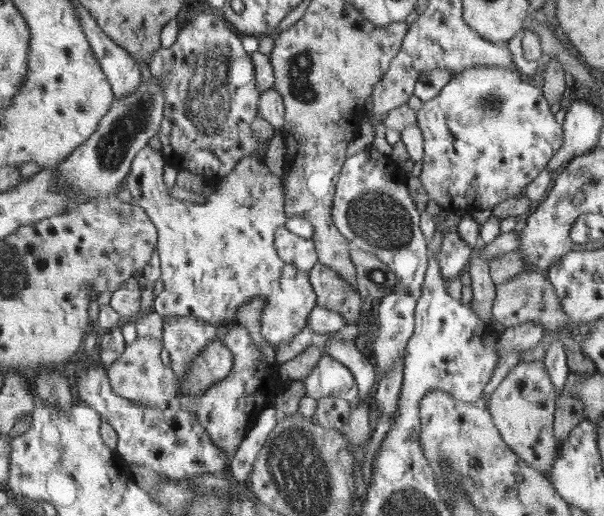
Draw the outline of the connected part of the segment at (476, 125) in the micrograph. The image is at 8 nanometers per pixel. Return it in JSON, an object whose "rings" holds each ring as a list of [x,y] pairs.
{"rings":[[[485,65],[473,67],[454,74],[451,82],[441,90],[437,98],[422,103],[421,108],[417,111],[417,124],[423,131],[425,144],[422,170],[418,179],[424,190],[428,193],[429,198],[435,200],[434,202],[437,209],[442,209],[449,214],[456,212],[474,213],[484,209],[494,210],[499,203],[526,193],[526,189],[539,177],[539,174],[546,169],[546,165],[549,163],[551,156],[554,156],[554,153],[557,152],[562,145],[562,128],[559,128],[559,124],[553,120],[553,114],[549,112],[549,106],[547,106],[545,99],[546,98],[541,96],[539,86],[529,84],[526,73],[517,71],[515,67]]]}

